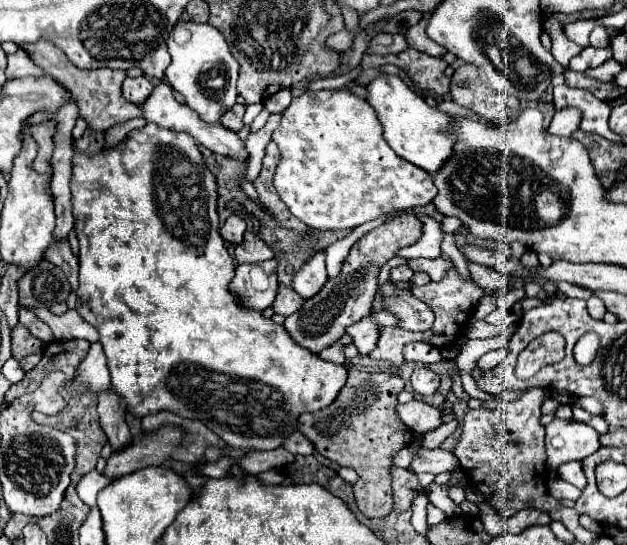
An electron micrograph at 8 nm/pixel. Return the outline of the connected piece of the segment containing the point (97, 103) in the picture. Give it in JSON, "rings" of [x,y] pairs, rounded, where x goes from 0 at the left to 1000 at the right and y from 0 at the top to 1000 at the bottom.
{"rings":[[[61,73],[57,81],[35,81],[32,88],[45,92],[48,103],[54,106],[54,114],[64,125],[70,125],[73,136],[80,136],[89,150],[105,158],[124,180],[128,213],[137,217],[144,239],[150,239],[150,242],[153,239],[172,239],[175,231],[182,231],[188,224],[201,224],[207,217],[226,213],[226,202],[195,176],[195,147],[201,143],[198,128],[175,128],[175,125],[128,128],[112,110],[105,110],[105,103],[96,88],[89,88],[86,81],[73,77],[73,73]]]}

